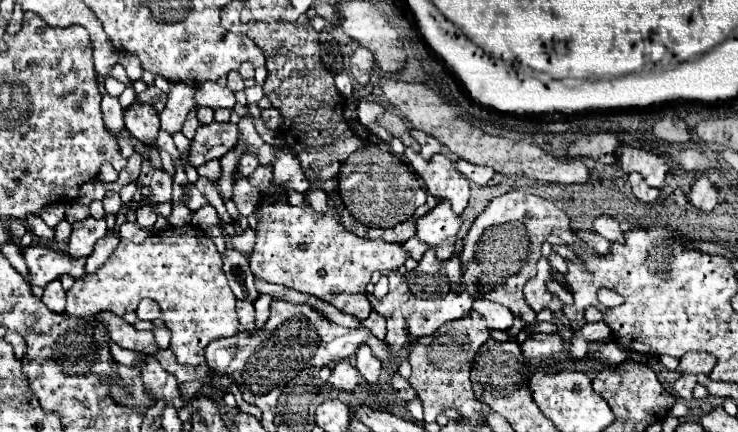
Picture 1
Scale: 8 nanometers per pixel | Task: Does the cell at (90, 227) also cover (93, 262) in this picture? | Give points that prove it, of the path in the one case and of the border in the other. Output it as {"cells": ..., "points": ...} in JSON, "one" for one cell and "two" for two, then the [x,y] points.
{"cells":"two","points":[[85,258],[89,257],[93,253],[95,244],[101,238],[103,238],[103,236],[105,236],[105,234],[107,234],[108,231]]}

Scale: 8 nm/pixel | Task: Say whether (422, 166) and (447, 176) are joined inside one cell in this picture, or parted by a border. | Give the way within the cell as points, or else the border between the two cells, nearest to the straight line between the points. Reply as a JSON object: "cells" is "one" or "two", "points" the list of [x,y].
{"cells":"one","points":[[430,168],[443,172]]}

